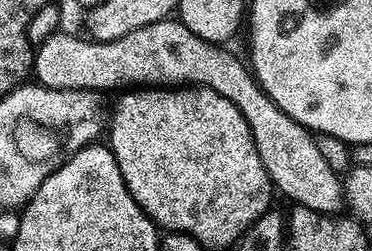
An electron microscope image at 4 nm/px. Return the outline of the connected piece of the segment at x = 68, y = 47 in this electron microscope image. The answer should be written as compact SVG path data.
M164 18L154 21L153 24L143 28L134 29L115 41L96 42L89 38L77 38L66 32L54 34L39 46L33 56L33 74L36 81L45 87L54 90L98 90L108 92L119 86L123 88L195 88L209 89L225 96L227 100L237 105L238 110L245 116L253 132L254 143L257 144L258 155L266 168L267 175L271 178L272 185L279 189L291 200L292 203L309 207L319 214L334 215L338 213L343 201L343 187L338 171L330 168L317 149L314 135L310 130L293 120L292 117L277 108L276 104L266 93L262 86L256 82L248 65L243 63L227 49L211 41L201 40L195 32L190 32L178 18Z

